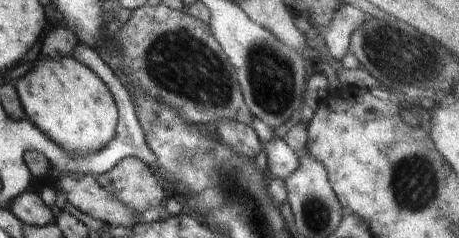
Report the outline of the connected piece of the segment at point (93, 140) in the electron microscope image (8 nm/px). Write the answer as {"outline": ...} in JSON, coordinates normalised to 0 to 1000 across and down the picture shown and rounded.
{"outline":[[[157,239],[139,256],[87,265],[65,315],[65,340],[39,340],[39,416],[57,492],[137,630],[187,655],[233,613],[253,559],[259,466],[235,361],[205,294]]]}

